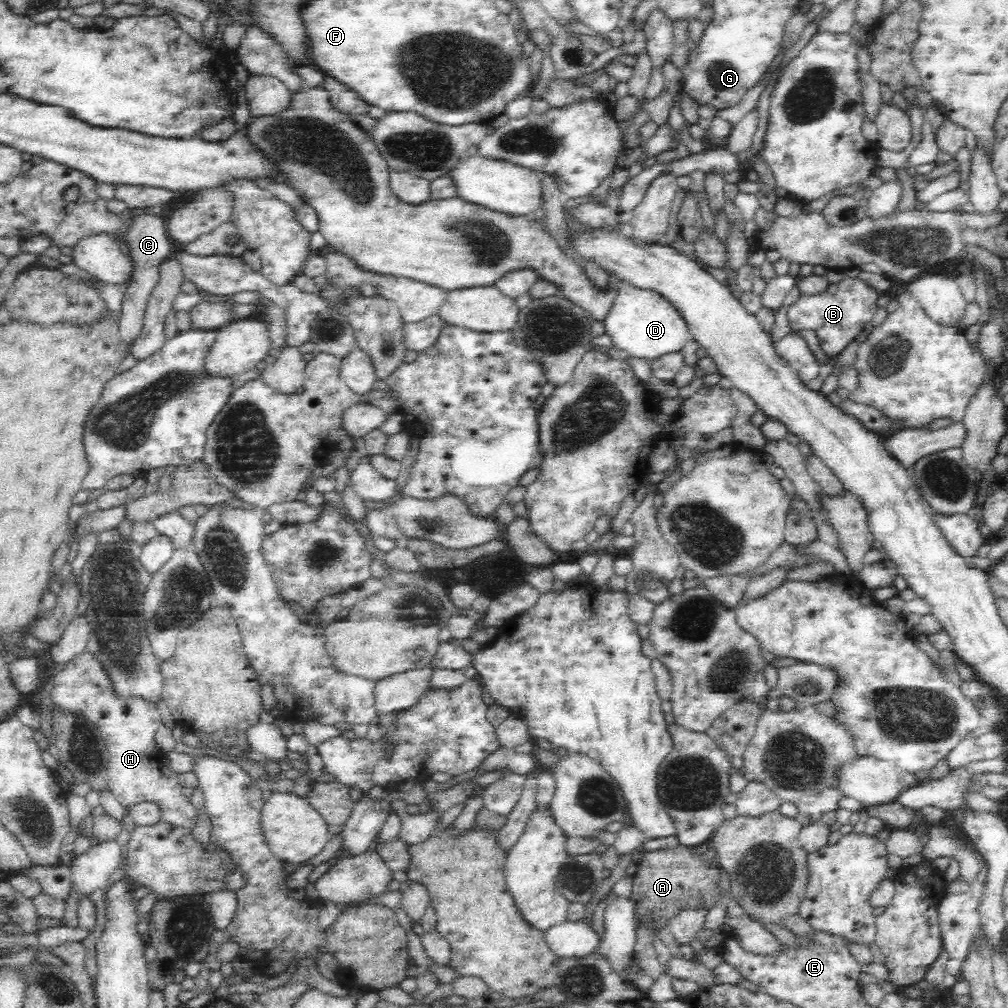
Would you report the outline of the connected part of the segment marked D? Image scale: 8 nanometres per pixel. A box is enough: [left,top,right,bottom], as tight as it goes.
[603,281,692,362]

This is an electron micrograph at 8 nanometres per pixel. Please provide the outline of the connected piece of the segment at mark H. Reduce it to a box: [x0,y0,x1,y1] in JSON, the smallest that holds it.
[52,648,197,830]

